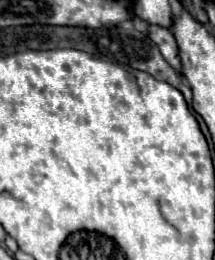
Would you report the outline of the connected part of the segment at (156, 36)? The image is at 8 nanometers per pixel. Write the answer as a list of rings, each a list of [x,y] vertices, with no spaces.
[[[152,25],[152,27],[150,27],[150,39],[158,45],[162,57],[164,57],[178,73],[182,73],[182,63],[180,63],[180,55],[178,55],[178,45],[176,45],[176,39],[174,39],[172,31],[170,31],[170,29],[164,29],[164,27]]]

